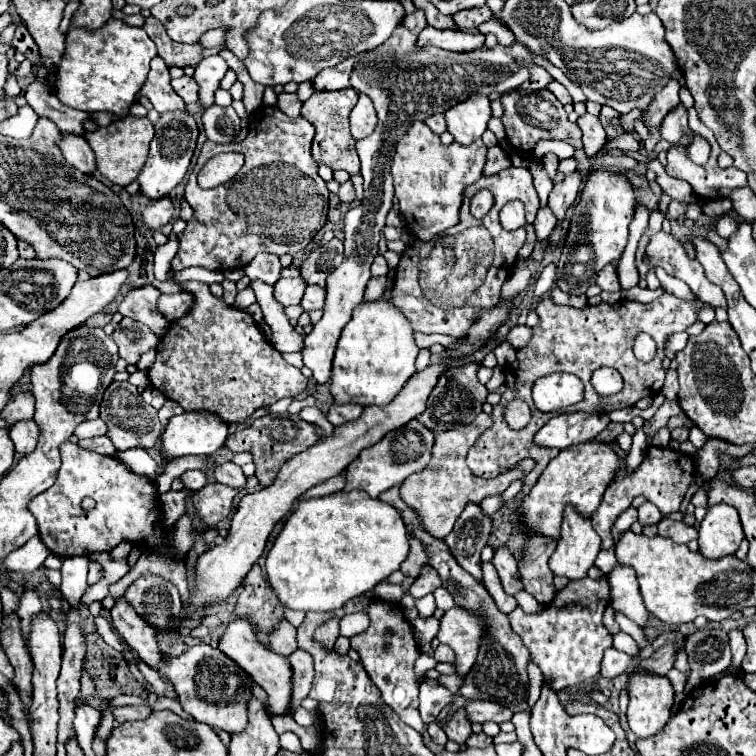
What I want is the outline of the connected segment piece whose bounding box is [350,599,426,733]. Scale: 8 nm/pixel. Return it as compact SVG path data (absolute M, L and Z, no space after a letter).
M372 599L370 605L366 607L366 613L370 617L370 627L364 633L350 637L350 645L358 651L360 663L364 665L374 685L380 689L384 703L392 707L404 723L408 723L418 733L422 733L426 725L418 711L418 683L414 677L414 661L420 655L420 651L414 641L412 627L406 621L406 617L400 613L400 609L388 601Z

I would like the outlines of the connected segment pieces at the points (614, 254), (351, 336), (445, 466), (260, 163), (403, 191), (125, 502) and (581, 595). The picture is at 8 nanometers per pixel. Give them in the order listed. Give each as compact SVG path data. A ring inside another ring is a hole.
M594 171L584 183L580 201L574 207L570 221L570 233L562 249L560 263L556 267L556 287L570 295L584 295L600 269L610 261L618 261L628 241L628 225L634 217L634 191L628 177L614 175L610 171Z
M388 299L362 301L354 307L352 319L342 329L330 391L336 403L356 401L360 405L388 405L404 387L404 383L416 373L416 357L420 349L414 341L410 321Z
M480 413L476 421L472 421L470 425L460 425L460 429L438 433L434 447L432 447L432 461L422 471L406 477L404 483L400 485L402 501L418 513L420 525L424 527L424 531L428 531L436 539L444 539L452 531L456 519L460 517L460 513L464 511L468 503L478 505L488 495L500 495L502 491L506 491L506 487L512 481L524 477L520 469L512 469L510 473L498 475L494 479L482 479L482 477L476 477L468 469L466 453L476 443L476 439L482 435L482 429L488 429L490 425L492 425L490 415Z
M262 105L254 113L250 113L250 131L240 145L233 145L236 143L222 145L206 141L186 185L186 199L194 209L194 219L190 219L186 229L178 235L178 253L172 261L172 269L174 271L182 271L186 267L204 267L210 271L244 269L248 261L252 261L258 253L274 253L280 257L284 253L294 255L306 249L306 245L326 223L326 211L328 211L328 189L318 175L318 163L310 155L312 137L314 137L314 125L304 121L304 117L290 119L276 107ZM230 151L244 153L246 157L244 167L226 185L214 189L202 189L196 183L198 171L214 155Z
M414 121L408 131L396 141L396 151L390 167L394 179L394 195L400 205L406 229L412 231L418 239L430 241L448 227L460 223L460 205L462 191L482 177L486 163L486 145L482 139L474 143L460 145L450 143L442 145L440 137L430 131L422 121Z
M70 441L60 445L60 457L62 467L56 483L28 503L28 509L38 521L40 539L52 553L60 557L90 555L96 551L110 551L126 539L132 543L142 541L158 551L166 547L170 533L162 527L160 499L154 483L144 481L144 477L136 477L136 473L126 465L120 465L118 459L86 451ZM84 497L92 497L96 501L92 511L84 511L80 507Z
M584 577L584 581L570 581L556 599L536 615L528 615L522 609L514 609L508 619L528 647L532 661L540 665L544 679L552 681L552 689L560 691L594 679L600 673L600 661L606 647L612 647L612 635L602 625L602 613L610 603L610 585L602 577L598 581Z

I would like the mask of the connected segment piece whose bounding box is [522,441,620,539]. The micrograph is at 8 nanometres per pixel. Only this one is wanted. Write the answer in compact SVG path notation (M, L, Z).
M586 441L580 445L572 445L562 449L558 457L554 457L548 467L542 471L538 483L532 487L528 497L522 503L522 515L528 529L536 533L544 533L552 539L560 537L562 511L566 505L574 505L582 517L590 517L600 505L600 497L604 495L608 483L616 477L620 469L620 457L606 443Z

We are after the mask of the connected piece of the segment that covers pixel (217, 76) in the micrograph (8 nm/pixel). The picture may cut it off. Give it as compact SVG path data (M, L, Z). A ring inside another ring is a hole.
M220 55L206 57L196 65L194 79L200 85L200 103L204 107L214 105L214 93L222 81L222 77L226 75L226 71L228 71L228 65Z

